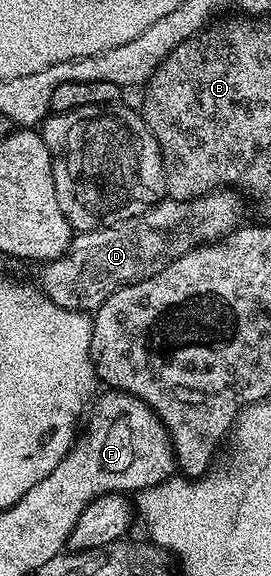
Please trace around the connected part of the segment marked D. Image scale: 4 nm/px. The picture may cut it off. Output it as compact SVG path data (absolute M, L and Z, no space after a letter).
M233 188L217 189L191 201L163 199L157 205L153 205L147 213L141 213L138 217L109 225L103 229L78 233L71 240L64 255L60 255L54 261L47 261L41 266L40 288L48 299L52 299L54 305L71 309L77 313L89 314L91 311L99 309L104 303L104 299L108 299L108 295L116 295L116 291L120 291L120 287L128 287L132 283L152 279L152 275L164 271L164 267L168 267L168 263L180 259L180 255L201 245L210 245L234 232L244 221L241 200L243 201L243 198Z

